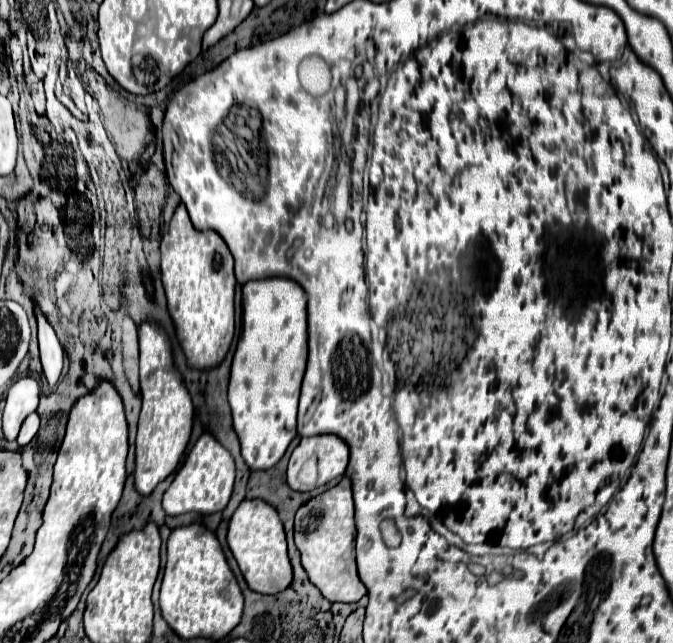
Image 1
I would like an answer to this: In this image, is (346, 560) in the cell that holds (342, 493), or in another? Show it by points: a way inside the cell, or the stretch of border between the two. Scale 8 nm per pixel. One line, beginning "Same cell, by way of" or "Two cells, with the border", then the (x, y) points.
Same cell, by way of (345, 547)

